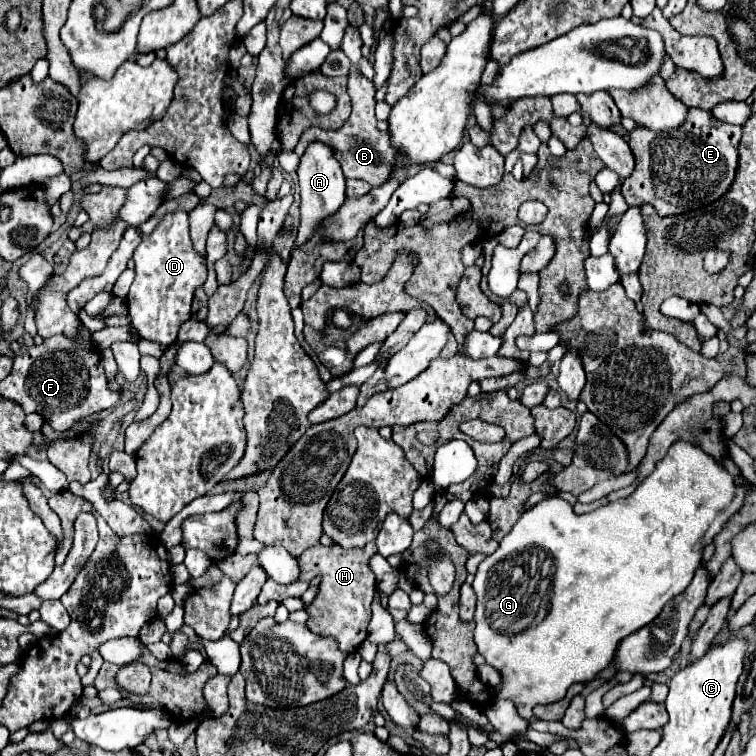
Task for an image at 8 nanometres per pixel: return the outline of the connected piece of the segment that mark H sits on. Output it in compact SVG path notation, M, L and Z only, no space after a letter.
M311 546L299 556L303 576L321 576L321 584L315 600L307 606L309 630L319 636L333 636L339 642L339 650L351 654L367 638L367 626L371 620L371 602L375 598L375 574L365 560L365 548L345 550L341 546Z

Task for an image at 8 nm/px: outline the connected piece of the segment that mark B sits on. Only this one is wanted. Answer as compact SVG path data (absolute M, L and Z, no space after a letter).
M353 64L351 72L349 72L349 86L347 92L351 96L351 104L353 104L353 112L349 116L349 120L339 128L339 130L323 130L323 128L315 128L311 126L309 130L305 130L299 138L299 144L295 146L295 154L301 156L307 146L311 142L323 142L327 146L331 146L337 154L337 160L343 168L343 174L347 178L359 178L369 182L371 186L379 186L383 182L387 182L389 174L395 168L395 162L399 158L399 148L393 146L391 142L391 134L387 130L379 130L377 128L377 118L375 118L375 84L371 80L367 80L365 76L359 74L359 68Z

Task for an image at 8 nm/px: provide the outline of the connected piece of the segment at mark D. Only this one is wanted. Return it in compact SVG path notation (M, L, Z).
M171 212L161 224L135 248L135 280L127 294L129 320L135 332L151 342L169 348L177 340L179 326L191 318L191 302L195 288L207 278L205 258L193 250L189 236L187 212Z

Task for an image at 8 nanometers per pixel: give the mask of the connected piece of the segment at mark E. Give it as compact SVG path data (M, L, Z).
M691 108L691 116L679 130L651 132L643 126L629 132L629 146L635 154L635 172L623 182L623 196L629 206L653 204L659 214L683 214L721 198L731 186L737 170L737 146L743 126L717 120L711 112Z

